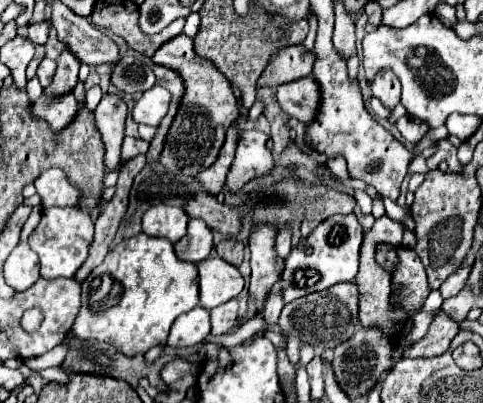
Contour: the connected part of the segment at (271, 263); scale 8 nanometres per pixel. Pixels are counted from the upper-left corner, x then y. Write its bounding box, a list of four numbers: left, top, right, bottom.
[242,225,284,321]

